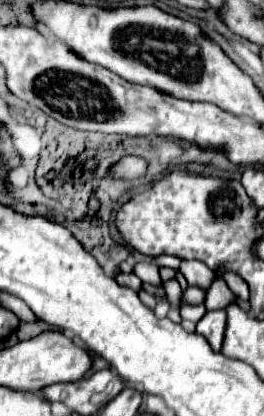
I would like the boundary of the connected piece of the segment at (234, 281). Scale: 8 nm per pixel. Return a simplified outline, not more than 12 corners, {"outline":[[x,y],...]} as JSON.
{"outline":[[226,273],[224,281],[238,299],[248,301],[244,279]]}

